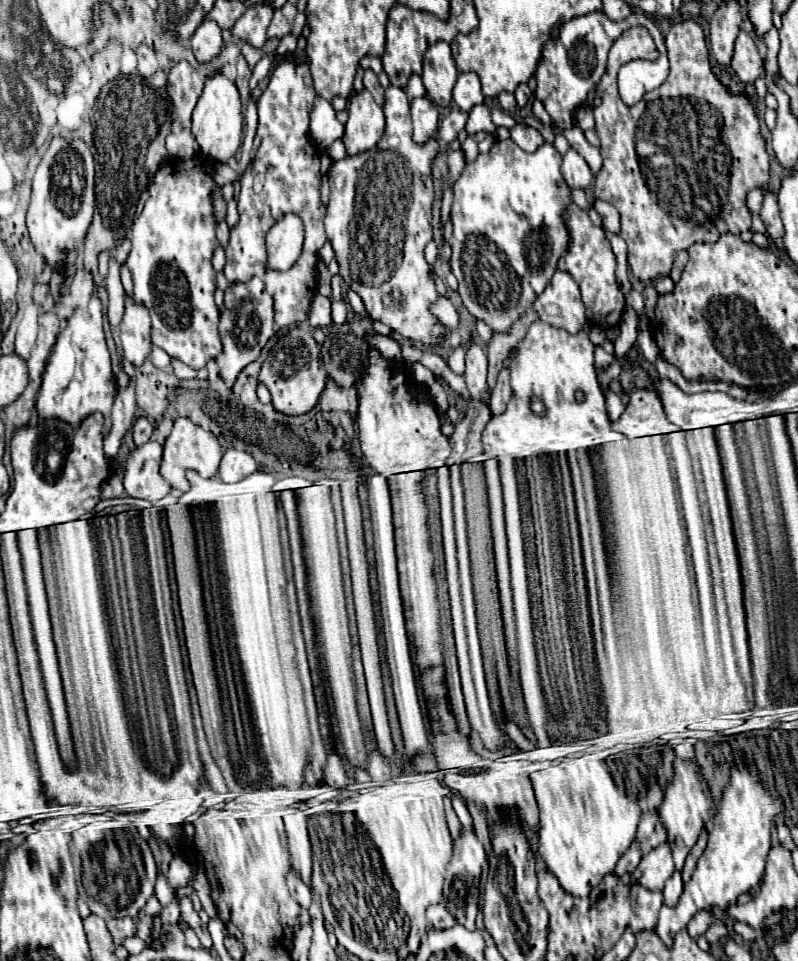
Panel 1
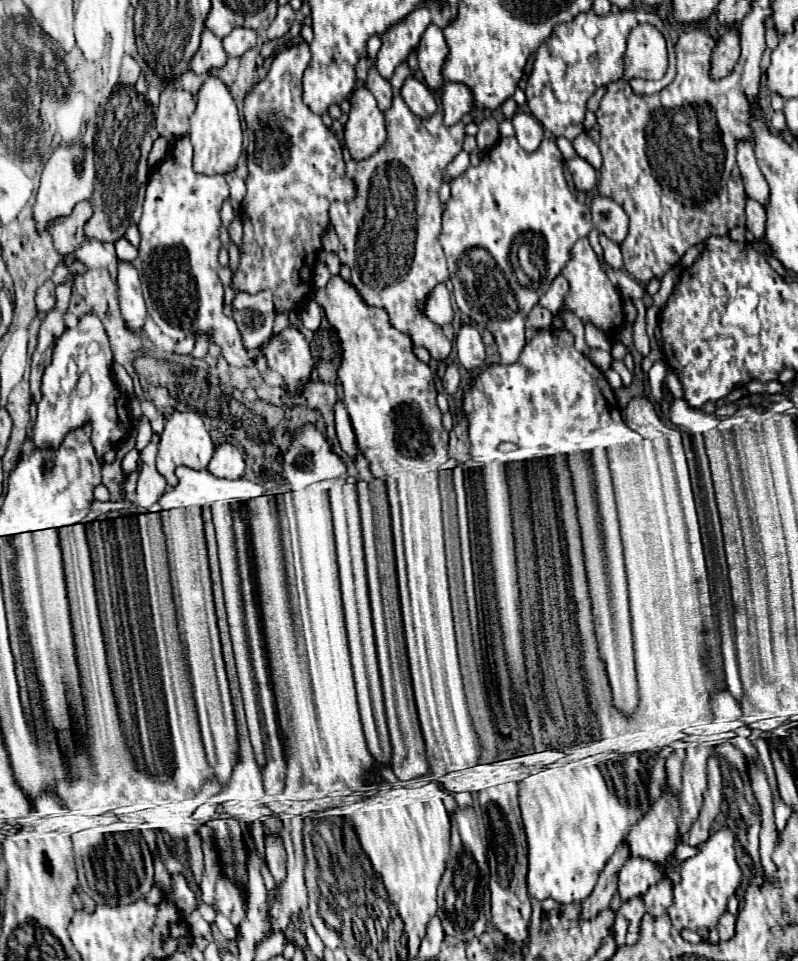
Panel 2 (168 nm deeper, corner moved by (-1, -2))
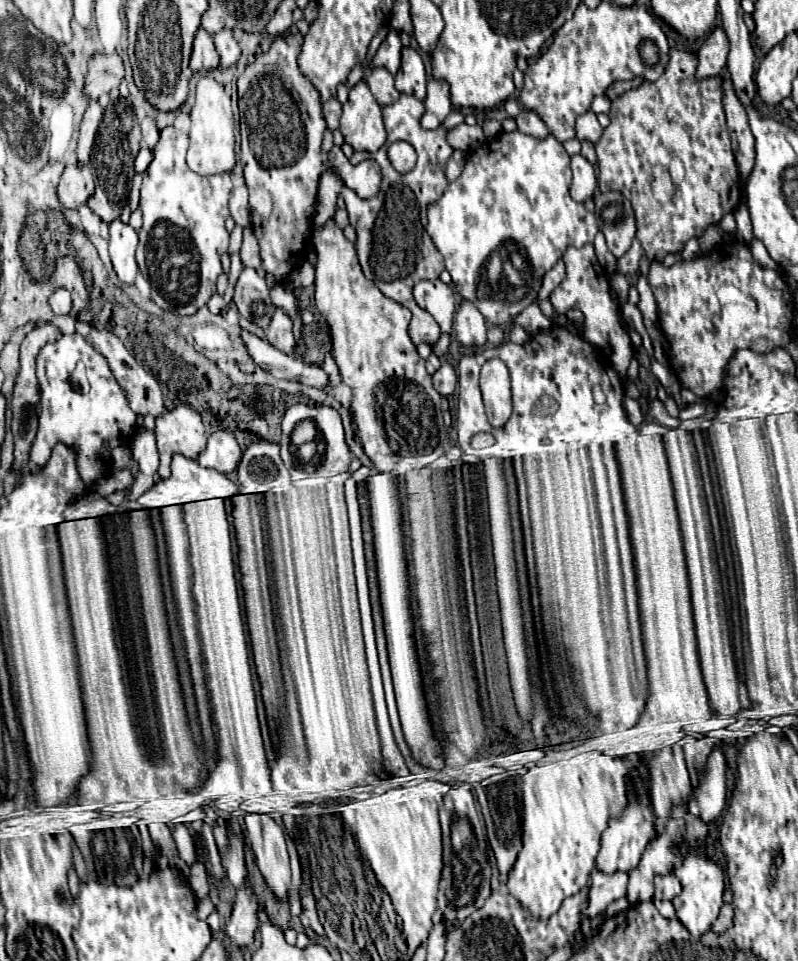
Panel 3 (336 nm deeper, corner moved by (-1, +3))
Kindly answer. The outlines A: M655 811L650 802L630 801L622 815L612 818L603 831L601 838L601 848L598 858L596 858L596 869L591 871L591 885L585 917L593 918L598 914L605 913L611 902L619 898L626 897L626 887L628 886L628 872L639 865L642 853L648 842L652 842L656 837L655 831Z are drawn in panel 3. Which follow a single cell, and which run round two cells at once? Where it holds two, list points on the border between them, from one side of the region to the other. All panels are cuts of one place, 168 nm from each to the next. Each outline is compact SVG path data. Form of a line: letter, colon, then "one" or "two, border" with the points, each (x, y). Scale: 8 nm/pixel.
A: two, border (596, 869), (598, 868), (606, 873), (618, 870), (627, 873)

